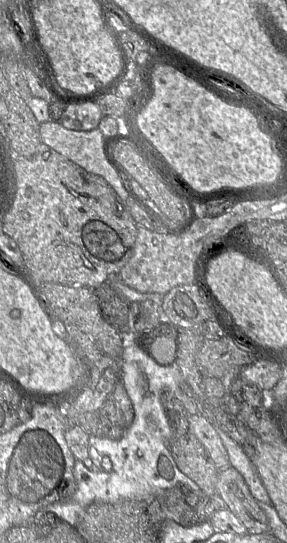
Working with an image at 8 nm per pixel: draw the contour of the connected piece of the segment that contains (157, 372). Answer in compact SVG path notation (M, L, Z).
M125 339L125 347L119 360L119 380L123 383L133 403L135 415L132 425L124 431L124 435L118 440L121 440L121 444L124 446L120 457L118 453L113 452L100 454L102 460L103 456L110 459L113 472L116 472L112 481L106 481L102 484L102 479L98 478L94 471L96 467L98 469L98 466L91 461L89 451L89 458L75 461L76 489L72 497L65 502L52 503L42 510L42 513L52 513L59 520L74 527L82 511L93 503L116 503L126 499L153 497L154 494L165 492L177 484L183 484L200 498L206 496L195 482L179 470L170 452L174 432L161 403L161 391L172 393L183 404L188 415L201 414L203 406L208 406L205 402L199 402L184 388L183 376L176 364L176 358L174 364L158 364L137 343L136 339Z

